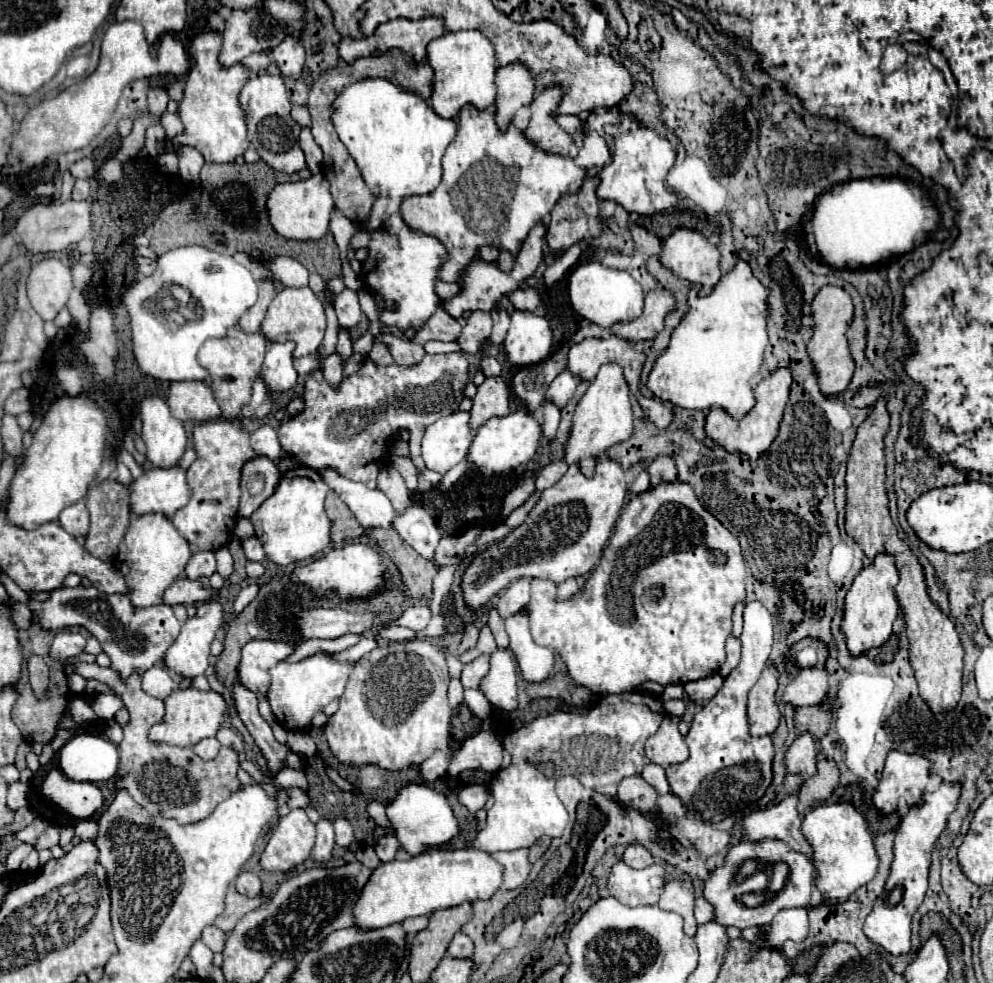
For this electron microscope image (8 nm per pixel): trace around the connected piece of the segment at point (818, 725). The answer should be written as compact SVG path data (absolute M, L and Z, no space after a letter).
M807 706L807 708L797 708L795 714L795 728L797 732L813 732L815 738L823 738L831 726L831 712L823 710L821 706Z

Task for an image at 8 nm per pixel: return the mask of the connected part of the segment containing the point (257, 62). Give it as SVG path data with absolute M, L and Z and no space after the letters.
M257 52L257 54L251 54L251 56L247 56L245 60L243 60L243 64L247 64L251 70L253 70L253 74L257 74L259 70L263 70L263 68L267 68L269 66L269 56L265 54L265 52Z

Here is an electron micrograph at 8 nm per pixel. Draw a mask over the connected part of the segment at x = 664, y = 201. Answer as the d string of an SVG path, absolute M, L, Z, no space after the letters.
M617 108L611 110L595 110L589 114L585 122L587 132L597 132L605 126L615 126L619 132L609 136L609 148L613 152L613 162L599 172L599 198L613 200L627 208L629 212L651 216L655 212L663 212L667 208L677 206L677 196L665 186L665 176L675 162L675 148L673 144L661 136L657 130L641 124L633 114L625 114Z

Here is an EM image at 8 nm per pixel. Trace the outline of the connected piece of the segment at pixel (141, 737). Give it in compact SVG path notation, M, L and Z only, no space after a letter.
M79 662L77 674L85 678L93 678L97 682L107 684L121 696L125 708L129 710L129 724L123 728L123 742L119 744L119 770L117 770L117 790L127 790L129 796L147 808L155 816L173 818L179 824L195 824L211 816L217 804L227 800L233 792L241 790L241 782L237 778L237 752L231 748L221 748L219 754L211 762L203 762L193 750L171 746L165 742L153 742L147 738L147 728L161 724L165 718L163 700L157 700L143 692L141 674L133 672L125 680L113 668L101 668L99 664Z

